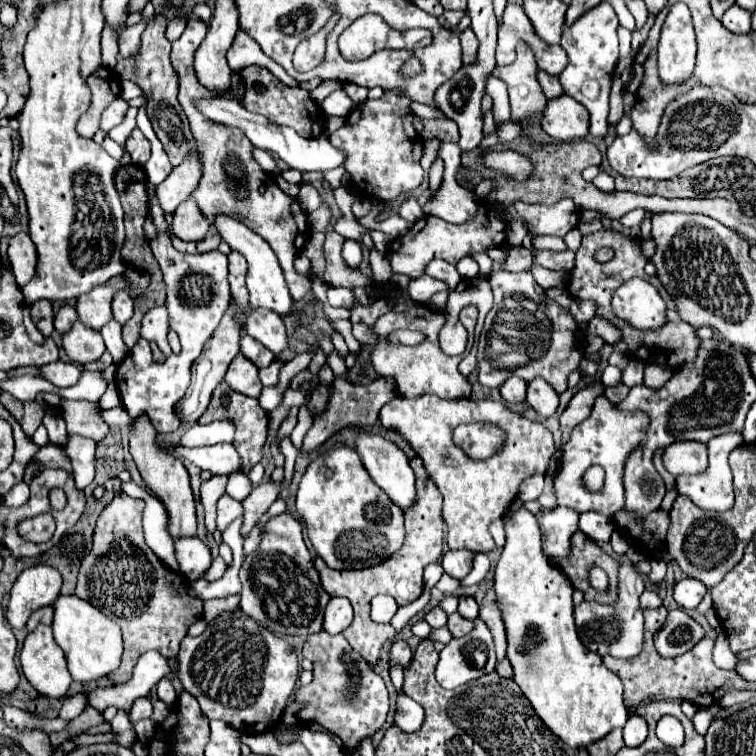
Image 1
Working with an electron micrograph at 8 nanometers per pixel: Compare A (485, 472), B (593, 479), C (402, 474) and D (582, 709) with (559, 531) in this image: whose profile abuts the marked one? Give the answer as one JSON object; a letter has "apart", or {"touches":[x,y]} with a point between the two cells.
{"A":"apart","B":"apart","C":"apart","D":{"touches":[548,557]}}

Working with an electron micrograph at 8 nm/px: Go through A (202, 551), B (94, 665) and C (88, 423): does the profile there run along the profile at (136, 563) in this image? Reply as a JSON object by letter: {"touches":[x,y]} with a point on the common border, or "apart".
{"A":{"touches":[184,575]},"B":{"touches":[109,619]},"C":"apart"}

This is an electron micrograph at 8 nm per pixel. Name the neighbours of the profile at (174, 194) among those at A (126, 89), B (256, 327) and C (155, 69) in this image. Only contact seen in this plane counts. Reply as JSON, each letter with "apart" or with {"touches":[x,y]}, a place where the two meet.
{"A":"apart","B":"apart","C":{"touches":[184,157]}}

